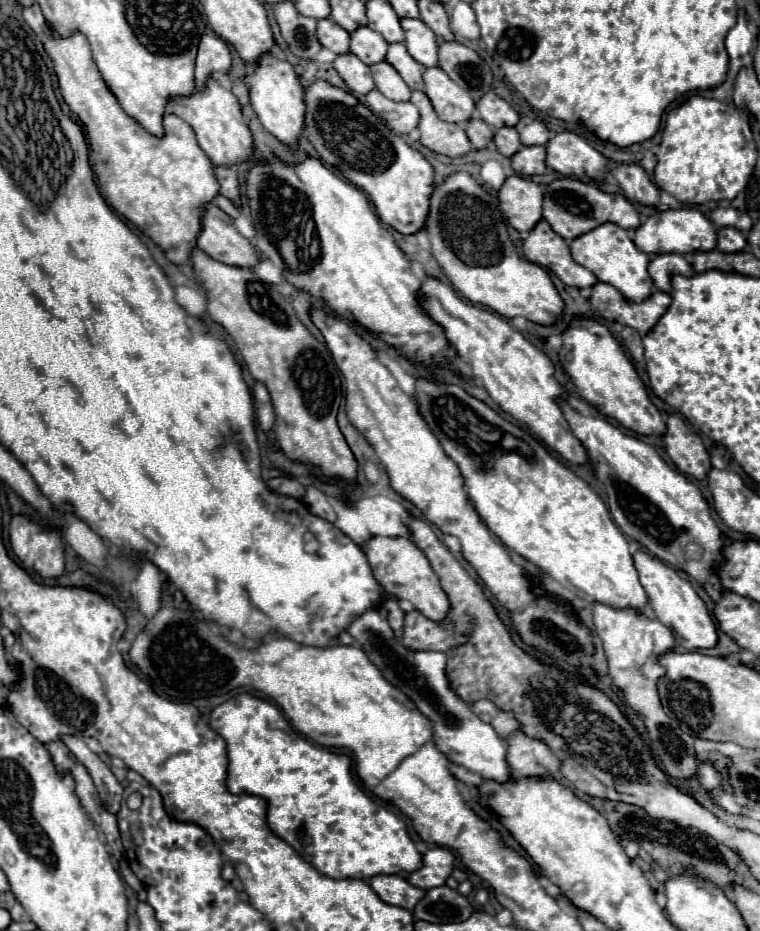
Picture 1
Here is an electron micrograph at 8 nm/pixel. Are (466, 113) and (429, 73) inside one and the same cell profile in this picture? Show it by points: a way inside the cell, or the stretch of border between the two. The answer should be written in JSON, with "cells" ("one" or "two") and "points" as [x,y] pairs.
{"cells":"one","points":[[468,110]]}

